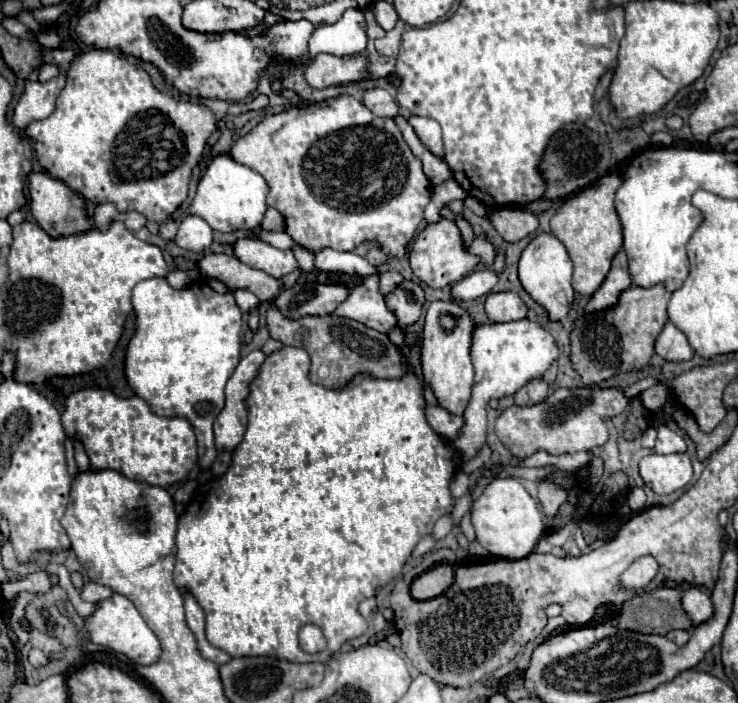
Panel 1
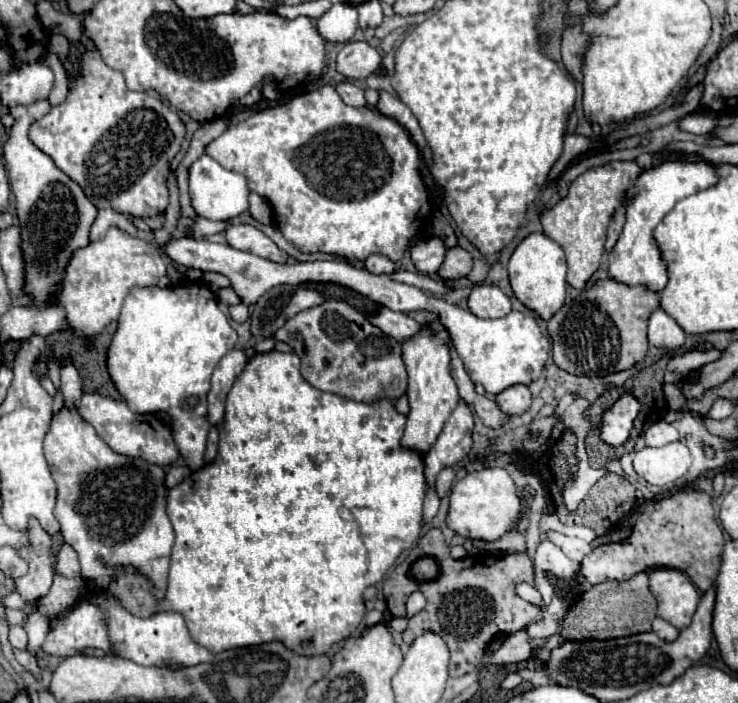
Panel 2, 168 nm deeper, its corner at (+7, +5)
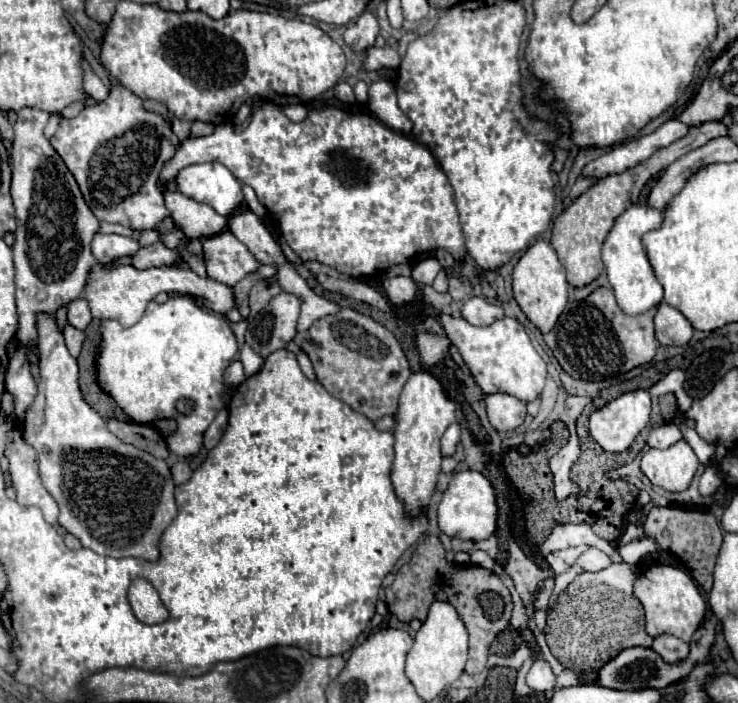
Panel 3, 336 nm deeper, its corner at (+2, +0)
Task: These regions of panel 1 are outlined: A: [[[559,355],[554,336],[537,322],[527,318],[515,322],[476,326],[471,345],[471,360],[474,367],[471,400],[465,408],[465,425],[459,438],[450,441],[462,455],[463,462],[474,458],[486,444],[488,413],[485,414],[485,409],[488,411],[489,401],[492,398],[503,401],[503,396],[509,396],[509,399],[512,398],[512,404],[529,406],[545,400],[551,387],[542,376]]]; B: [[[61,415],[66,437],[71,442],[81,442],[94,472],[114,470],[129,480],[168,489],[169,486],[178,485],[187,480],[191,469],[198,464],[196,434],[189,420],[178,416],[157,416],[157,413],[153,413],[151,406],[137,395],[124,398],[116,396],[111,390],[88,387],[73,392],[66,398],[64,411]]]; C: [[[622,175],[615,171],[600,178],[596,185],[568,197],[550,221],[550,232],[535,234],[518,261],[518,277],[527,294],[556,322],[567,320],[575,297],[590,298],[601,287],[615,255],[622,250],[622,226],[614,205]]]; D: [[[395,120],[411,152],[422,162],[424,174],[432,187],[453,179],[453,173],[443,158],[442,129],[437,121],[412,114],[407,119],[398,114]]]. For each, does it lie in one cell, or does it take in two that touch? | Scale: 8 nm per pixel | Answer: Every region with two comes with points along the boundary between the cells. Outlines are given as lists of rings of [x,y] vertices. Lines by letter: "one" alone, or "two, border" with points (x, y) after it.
A: two, border (541, 377), (533, 377), (527, 381), (512, 398)
B: one
C: two, border (549, 232), (562, 243), (570, 258), (573, 267), (571, 286), (575, 296)
D: two, border (407, 118), (407, 123), (416, 133), (418, 139), (432, 153), (442, 158)

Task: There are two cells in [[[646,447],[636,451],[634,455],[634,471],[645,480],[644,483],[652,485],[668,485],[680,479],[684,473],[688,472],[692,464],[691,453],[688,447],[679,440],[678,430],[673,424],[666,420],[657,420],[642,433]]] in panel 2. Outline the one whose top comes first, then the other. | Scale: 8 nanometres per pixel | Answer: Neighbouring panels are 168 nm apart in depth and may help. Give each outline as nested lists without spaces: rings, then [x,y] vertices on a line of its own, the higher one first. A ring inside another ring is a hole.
[[[657,420],[642,433],[646,445],[649,447],[662,447],[668,443],[679,440],[678,430],[666,420]]]
[[[680,440],[662,447],[649,447],[636,451],[634,471],[652,485],[668,485],[688,472],[692,464],[688,447]]]

